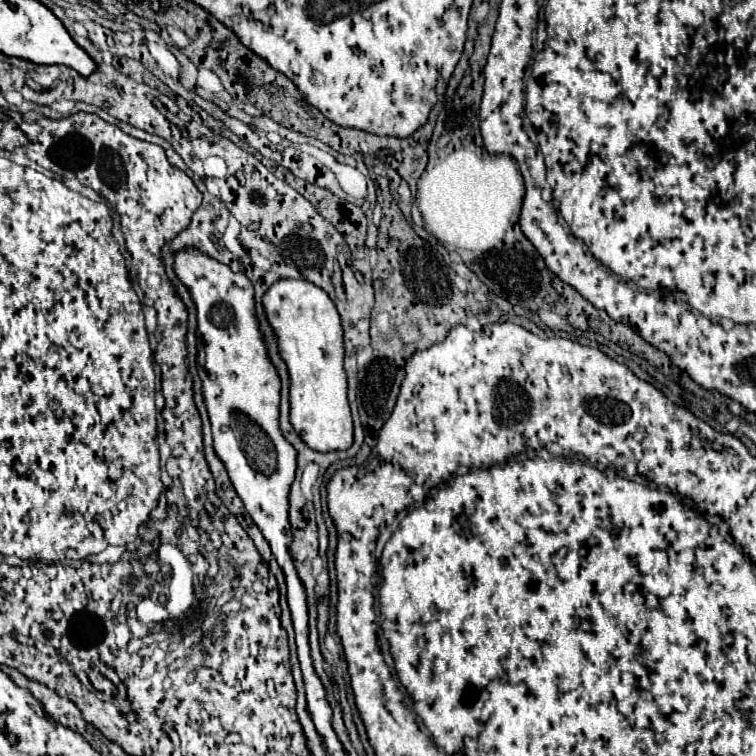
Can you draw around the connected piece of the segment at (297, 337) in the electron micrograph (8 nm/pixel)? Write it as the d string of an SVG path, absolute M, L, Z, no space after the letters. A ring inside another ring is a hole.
M280 279L276 281L274 285L270 285L270 289L264 293L262 297L262 305L264 305L264 313L266 313L266 319L270 321L274 333L276 333L276 339L278 339L278 351L280 351L280 357L284 359L286 367L288 367L288 375L290 375L290 423L294 427L294 431L300 435L300 439L304 439L304 443L314 449L314 451L342 451L342 449L348 449L354 441L354 431L352 431L352 417L350 417L350 405L348 405L348 399L346 399L346 373L344 373L344 345L342 345L342 325L340 325L340 315L336 311L336 305L334 301L320 289L316 287L314 283L306 281L306 279Z

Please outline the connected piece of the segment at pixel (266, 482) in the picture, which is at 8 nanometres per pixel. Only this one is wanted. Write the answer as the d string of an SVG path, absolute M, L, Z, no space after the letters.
M196 247L176 251L174 255L176 277L188 287L192 301L196 305L198 331L202 325L202 339L206 351L202 393L204 405L208 409L214 451L224 463L228 477L242 499L248 515L262 531L268 541L274 559L284 571L288 589L288 607L292 615L292 625L296 631L298 661L304 677L306 707L314 721L318 735L322 737L324 749L328 753L342 747L332 729L332 709L326 701L324 687L314 673L308 645L308 607L304 587L296 575L290 557L290 521L288 521L288 491L294 481L296 471L296 451L284 439L278 427L278 405L280 405L280 379L266 355L266 345L258 329L254 315L254 289L244 273L234 273L228 265L204 255Z

